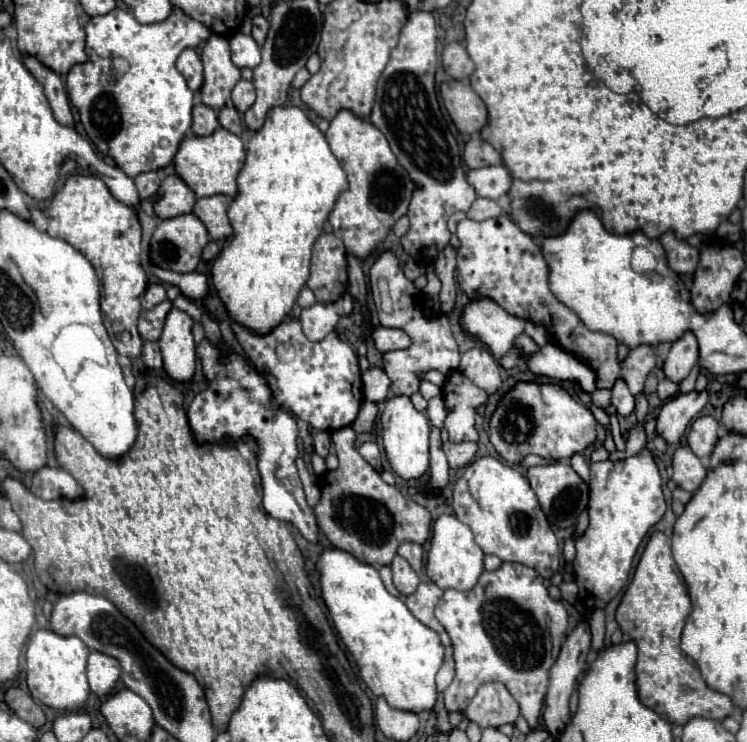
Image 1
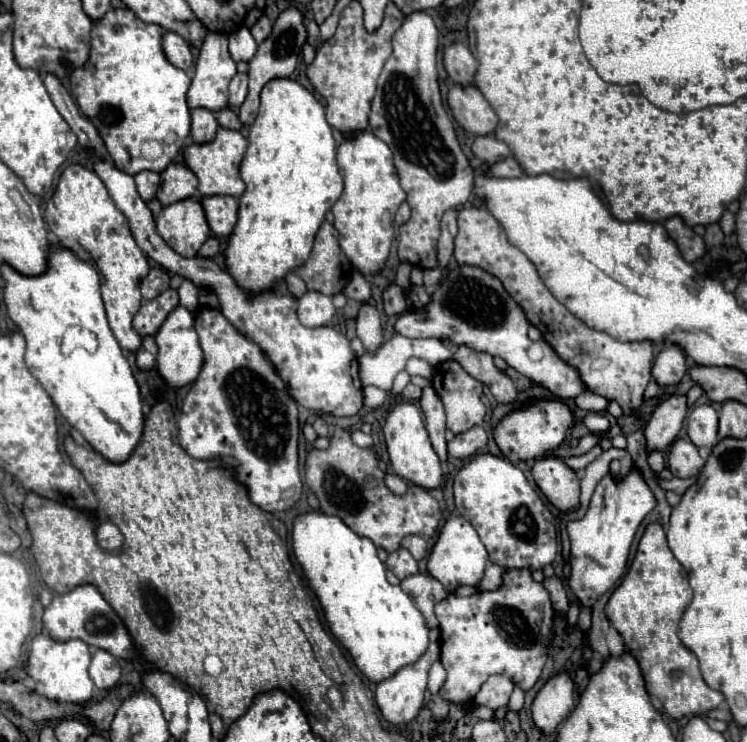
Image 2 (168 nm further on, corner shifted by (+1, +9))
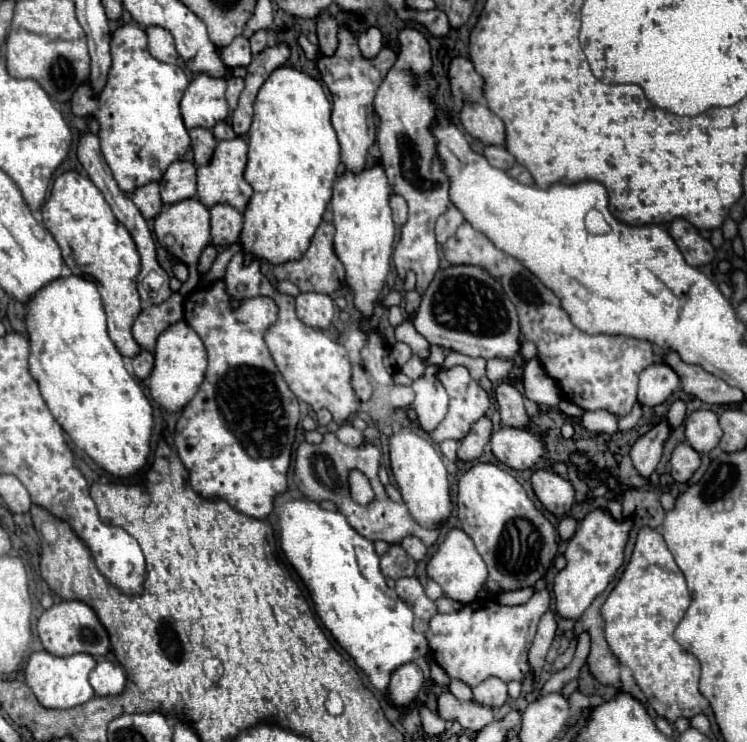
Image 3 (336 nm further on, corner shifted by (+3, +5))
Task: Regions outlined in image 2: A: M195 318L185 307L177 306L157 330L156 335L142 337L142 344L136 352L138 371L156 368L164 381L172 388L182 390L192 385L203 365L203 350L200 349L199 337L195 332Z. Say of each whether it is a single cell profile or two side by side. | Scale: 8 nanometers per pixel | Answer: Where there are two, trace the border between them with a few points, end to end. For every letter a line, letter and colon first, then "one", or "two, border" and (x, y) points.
A: two, border (154, 336), (157, 348), (155, 367)

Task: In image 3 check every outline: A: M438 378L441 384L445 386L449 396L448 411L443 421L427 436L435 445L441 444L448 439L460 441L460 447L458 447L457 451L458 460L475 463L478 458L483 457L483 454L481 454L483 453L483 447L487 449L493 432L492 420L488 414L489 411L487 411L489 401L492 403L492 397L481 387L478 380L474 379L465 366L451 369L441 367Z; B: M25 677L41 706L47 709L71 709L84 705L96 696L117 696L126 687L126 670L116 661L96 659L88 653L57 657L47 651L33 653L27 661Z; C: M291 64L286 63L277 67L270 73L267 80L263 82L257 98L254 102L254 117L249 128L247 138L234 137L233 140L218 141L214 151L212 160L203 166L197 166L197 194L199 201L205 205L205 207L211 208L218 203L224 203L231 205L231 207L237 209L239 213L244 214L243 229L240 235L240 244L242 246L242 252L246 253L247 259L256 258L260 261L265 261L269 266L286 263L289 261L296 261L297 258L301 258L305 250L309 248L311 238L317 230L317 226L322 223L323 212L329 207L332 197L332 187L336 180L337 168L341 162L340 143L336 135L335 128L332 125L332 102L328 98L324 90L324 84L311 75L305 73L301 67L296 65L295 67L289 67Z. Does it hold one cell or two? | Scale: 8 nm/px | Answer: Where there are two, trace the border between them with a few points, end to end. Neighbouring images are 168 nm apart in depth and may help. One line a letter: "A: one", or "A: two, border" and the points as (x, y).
A: two, border (488, 414), (481, 416), (460, 441)
B: two, border (98, 660), (88, 675), (88, 681), (96, 695)
C: two, border (247, 138), (247, 161), (243, 175), (252, 192), (244, 214)

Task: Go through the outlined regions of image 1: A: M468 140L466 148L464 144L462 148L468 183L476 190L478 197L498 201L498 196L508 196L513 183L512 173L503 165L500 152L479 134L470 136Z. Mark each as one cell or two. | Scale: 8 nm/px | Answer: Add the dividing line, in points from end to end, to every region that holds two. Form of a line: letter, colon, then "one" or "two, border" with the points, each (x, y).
A: two, border (502, 163), (484, 165), (466, 170)

